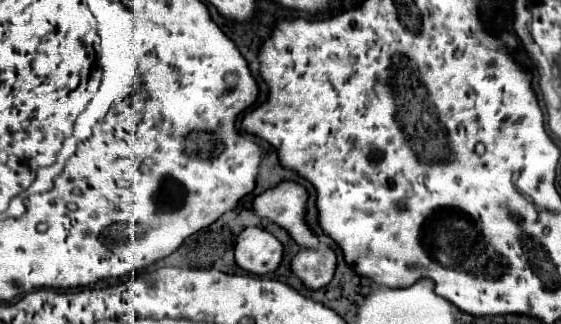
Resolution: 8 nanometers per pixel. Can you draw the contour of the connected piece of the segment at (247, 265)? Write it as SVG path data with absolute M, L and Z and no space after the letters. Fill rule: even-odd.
M246 228L236 240L236 264L252 274L268 274L282 260L282 244L262 228Z

